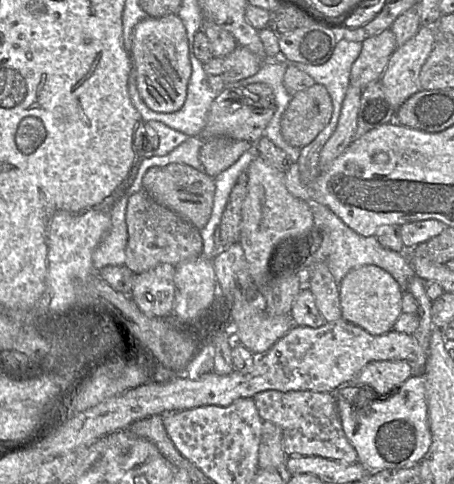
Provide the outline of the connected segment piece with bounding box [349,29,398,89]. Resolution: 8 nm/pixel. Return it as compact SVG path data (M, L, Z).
M391 29L365 39L360 55L352 64L350 85L364 89L382 76L388 61L396 50L396 38Z

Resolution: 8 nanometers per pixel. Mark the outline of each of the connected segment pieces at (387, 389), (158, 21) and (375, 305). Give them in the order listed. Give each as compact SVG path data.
M404 360L376 361L367 364L346 384L370 386L378 397L387 397L412 376L412 364Z
M177 14L140 21L132 33L132 53L141 99L151 110L173 113L182 108L192 73L185 26Z
M376 265L352 269L340 283L342 318L371 335L383 335L393 329L396 320L402 314L402 292L393 276Z

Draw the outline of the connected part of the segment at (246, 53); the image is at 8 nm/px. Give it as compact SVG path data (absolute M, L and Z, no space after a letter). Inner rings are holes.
M239 45L223 60L222 76L226 83L235 83L255 75L263 63L250 50Z

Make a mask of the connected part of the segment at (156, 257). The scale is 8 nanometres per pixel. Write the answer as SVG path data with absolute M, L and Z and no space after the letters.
M144 190L129 197L125 221L128 239L124 266L135 275L162 263L176 266L202 255L203 240L200 230L174 211L156 202Z

